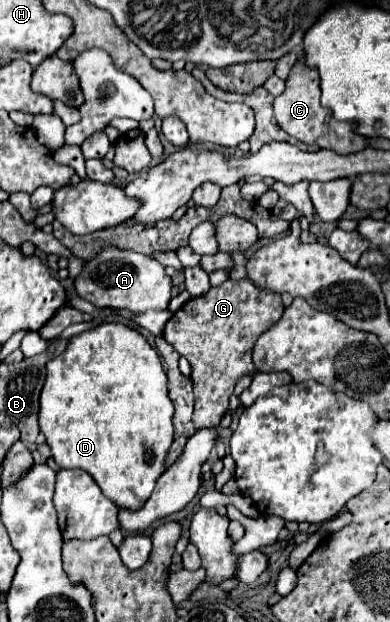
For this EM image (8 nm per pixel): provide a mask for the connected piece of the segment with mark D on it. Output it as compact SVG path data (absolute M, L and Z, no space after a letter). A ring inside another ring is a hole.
M102 323L90 331L84 331L76 337L70 339L66 351L52 359L48 363L48 375L46 375L46 383L40 395L40 431L46 435L46 443L52 449L52 457L54 461L60 465L60 469L84 469L86 473L90 473L90 477L98 483L98 487L102 489L102 493L118 507L118 509L130 509L130 511L138 511L146 499L150 497L150 493L154 491L154 485L158 481L158 477L164 473L164 465L166 465L166 455L168 449L172 445L172 415L174 415L174 405L168 397L168 387L166 387L168 379L166 373L162 369L160 357L158 353L148 345L148 341L134 329L122 325L122 323Z

